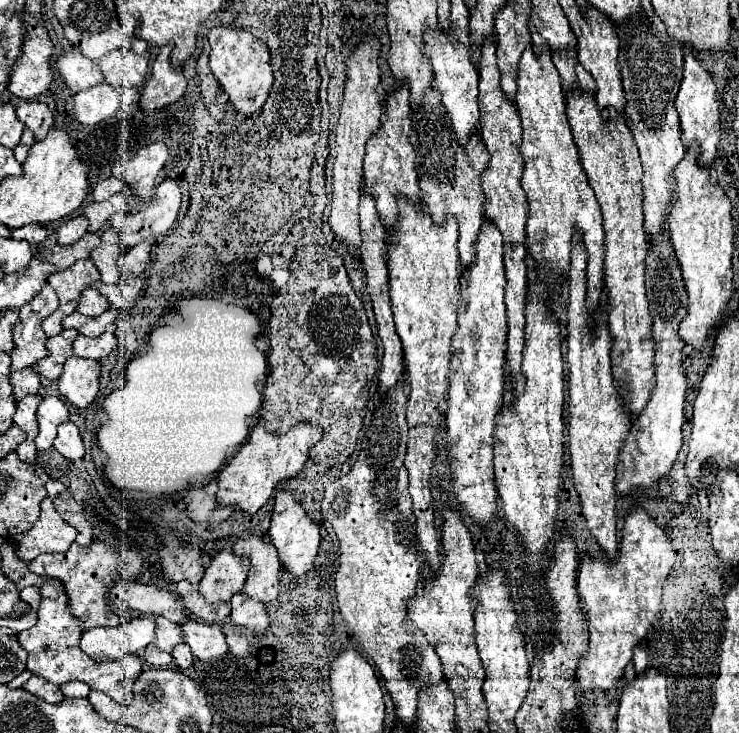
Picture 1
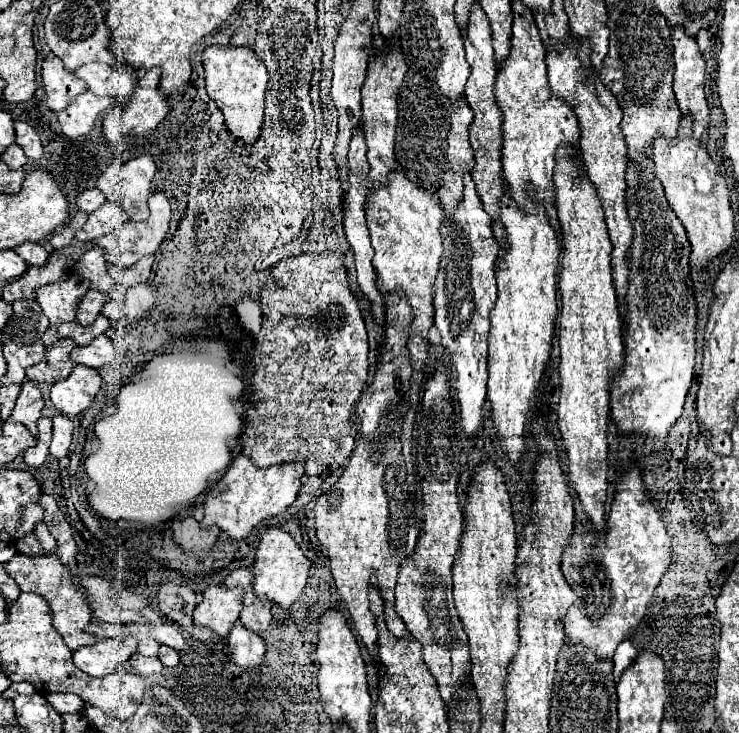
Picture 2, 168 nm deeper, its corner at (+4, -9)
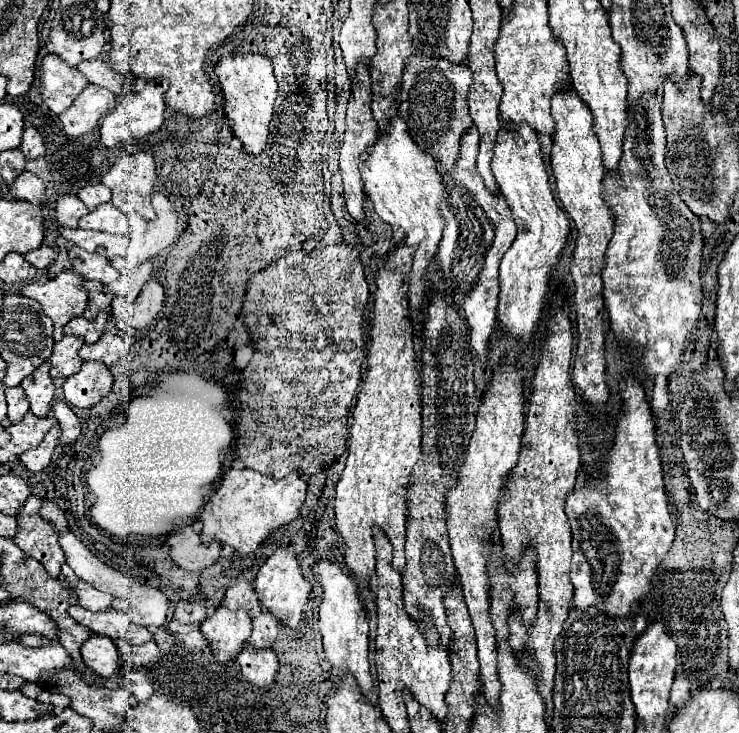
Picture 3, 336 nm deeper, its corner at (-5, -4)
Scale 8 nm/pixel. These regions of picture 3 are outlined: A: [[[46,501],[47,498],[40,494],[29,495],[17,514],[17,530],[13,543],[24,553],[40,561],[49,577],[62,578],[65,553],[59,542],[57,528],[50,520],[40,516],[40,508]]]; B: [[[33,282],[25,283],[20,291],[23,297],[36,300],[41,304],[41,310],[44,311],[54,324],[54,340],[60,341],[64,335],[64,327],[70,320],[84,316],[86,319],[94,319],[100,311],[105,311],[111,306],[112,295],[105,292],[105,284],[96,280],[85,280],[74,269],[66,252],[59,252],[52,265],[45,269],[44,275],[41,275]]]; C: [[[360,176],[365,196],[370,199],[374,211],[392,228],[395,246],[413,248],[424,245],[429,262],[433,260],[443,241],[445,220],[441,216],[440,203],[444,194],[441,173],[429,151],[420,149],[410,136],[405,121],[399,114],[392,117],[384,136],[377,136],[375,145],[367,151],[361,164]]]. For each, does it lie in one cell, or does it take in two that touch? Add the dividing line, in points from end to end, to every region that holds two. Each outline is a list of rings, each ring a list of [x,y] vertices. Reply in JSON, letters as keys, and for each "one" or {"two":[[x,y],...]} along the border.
{"A":"one","B":{"two":[[85,280],[82,283],[87,293],[87,304],[83,310],[83,315]]},"C":"one"}

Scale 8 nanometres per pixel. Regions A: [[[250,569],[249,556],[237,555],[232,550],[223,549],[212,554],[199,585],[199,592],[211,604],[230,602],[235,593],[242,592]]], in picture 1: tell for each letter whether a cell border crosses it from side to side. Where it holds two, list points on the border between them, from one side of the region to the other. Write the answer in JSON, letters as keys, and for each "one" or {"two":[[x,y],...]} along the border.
{"A":"one"}

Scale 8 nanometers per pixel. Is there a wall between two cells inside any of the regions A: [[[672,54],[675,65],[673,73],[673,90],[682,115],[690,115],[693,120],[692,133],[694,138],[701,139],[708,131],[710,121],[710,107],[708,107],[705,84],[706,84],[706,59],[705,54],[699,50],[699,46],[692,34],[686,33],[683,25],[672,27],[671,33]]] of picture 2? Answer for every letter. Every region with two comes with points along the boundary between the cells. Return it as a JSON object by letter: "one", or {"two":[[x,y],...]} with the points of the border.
{"A":"one"}

